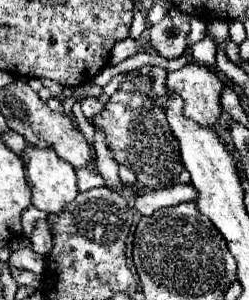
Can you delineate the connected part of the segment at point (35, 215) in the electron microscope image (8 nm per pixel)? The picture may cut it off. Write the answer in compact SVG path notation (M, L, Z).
M30 206L28 210L24 210L24 214L22 214L22 232L24 232L24 236L28 236L28 232L32 232L34 226L36 226L36 222L42 220L42 218L46 218L46 214L40 212L40 210L36 210L34 206Z

